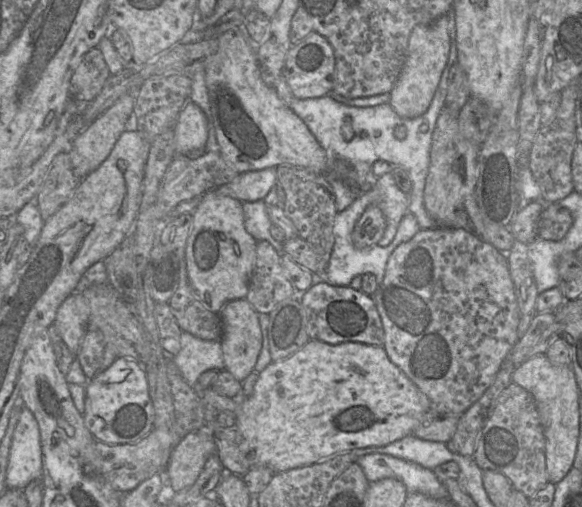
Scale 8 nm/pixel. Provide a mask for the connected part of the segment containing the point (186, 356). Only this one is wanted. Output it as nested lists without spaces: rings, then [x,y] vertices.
[[[183,331],[180,343],[180,351],[170,358],[190,386],[197,386],[198,378],[203,372],[210,369],[225,370],[220,341],[202,340]]]

